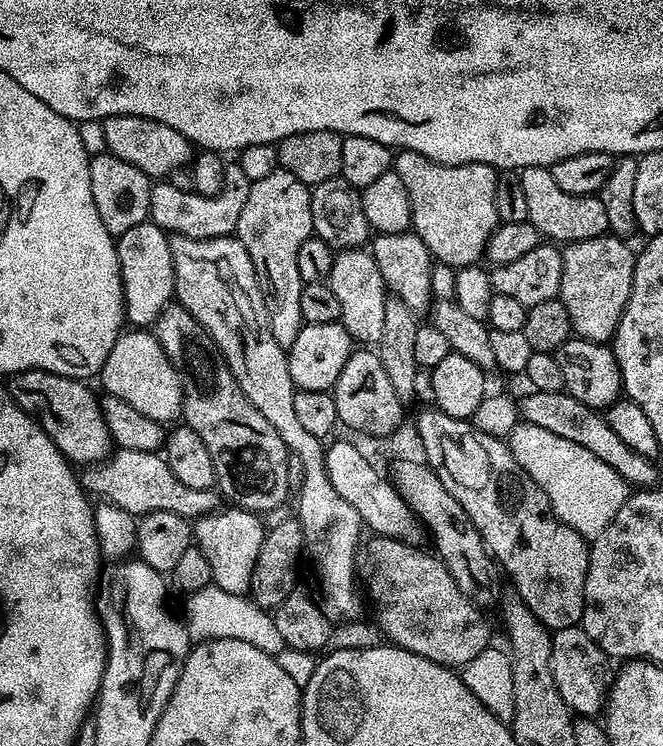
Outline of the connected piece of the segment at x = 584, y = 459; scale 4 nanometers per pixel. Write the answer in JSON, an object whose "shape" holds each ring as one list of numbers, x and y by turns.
{"shape":[[521,422,506,437,506,443,521,472,525,472,544,491,554,515,579,536,595,538,602,534,630,495,629,485,614,469,606,466,602,458,594,458,586,446,558,438,558,434,542,430,542,426]]}

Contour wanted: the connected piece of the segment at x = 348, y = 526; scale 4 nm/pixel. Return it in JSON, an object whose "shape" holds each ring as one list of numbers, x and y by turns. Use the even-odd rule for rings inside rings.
{"shape":[[171,235,171,258,174,259,175,299,208,331,208,339,216,345,228,369,234,374,242,394,278,430,291,455,302,462,302,486,295,493,295,519,299,521,306,556,316,563,320,579,322,607,333,622,359,620,365,615,364,600,356,585,356,551,361,551,362,525,358,510,330,486,324,461,325,441,302,430,294,411,297,389,290,378,288,353,270,334,269,312,262,298,253,259,235,236,216,239,194,239]]}

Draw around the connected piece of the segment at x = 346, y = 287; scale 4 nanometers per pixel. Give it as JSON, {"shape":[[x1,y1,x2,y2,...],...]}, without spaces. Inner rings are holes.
{"shape":[[364,248,337,251,336,261,326,283,334,290,338,298,339,323,343,324,345,330,352,335,353,341,360,346,379,345,388,296,384,287,384,279,374,262,371,251]]}

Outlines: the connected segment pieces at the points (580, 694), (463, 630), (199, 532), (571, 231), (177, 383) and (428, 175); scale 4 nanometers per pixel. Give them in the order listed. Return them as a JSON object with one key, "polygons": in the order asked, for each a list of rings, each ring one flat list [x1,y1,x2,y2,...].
{"polygons":[[[581,625,557,628,553,631,550,658,551,677,554,678,559,696,569,711,580,716,593,717,603,709,608,686,606,663,608,663,607,656,586,634]],[[376,536,369,544,367,541,366,552,367,548,369,558,376,563,376,581,372,584,372,596,376,599,374,620,379,624,381,633,387,641,397,648,405,648,408,652,453,670,463,669,464,665,478,658,482,650,489,648,491,640,488,639,492,636,492,628,488,625,487,618,479,612,481,609,473,603,473,600,461,590,458,582,450,578,450,570,446,570,439,556,435,554,427,556,426,553,420,552,424,550,419,547,385,536]],[[224,506,204,516,196,517,194,521,194,544,206,554,206,562,210,562,212,583,217,588,230,594,245,595,251,586,251,576,254,574,255,563,262,549,266,524,255,512,244,508]],[[522,168,519,174,526,197,527,221,540,231,541,237,552,242,571,242,598,238,608,232,606,209,602,207,599,195,566,194,566,190,561,190,554,182,548,168]],[[124,330,114,342,114,350,106,354,106,362,98,380,99,383,104,383,103,391,107,395,122,398,122,402,127,402,128,405,134,406,134,410,146,414,146,418,154,418,154,422,168,426,179,421,184,410,182,372,172,363,173,357,165,354,160,341,151,331]],[[400,150,394,156,394,171,406,185,406,194,410,194,412,228,422,238,433,261,449,264,454,269,477,263,484,256,484,248,493,230,498,227,494,206,497,169,489,164,439,164,417,152]]]}

